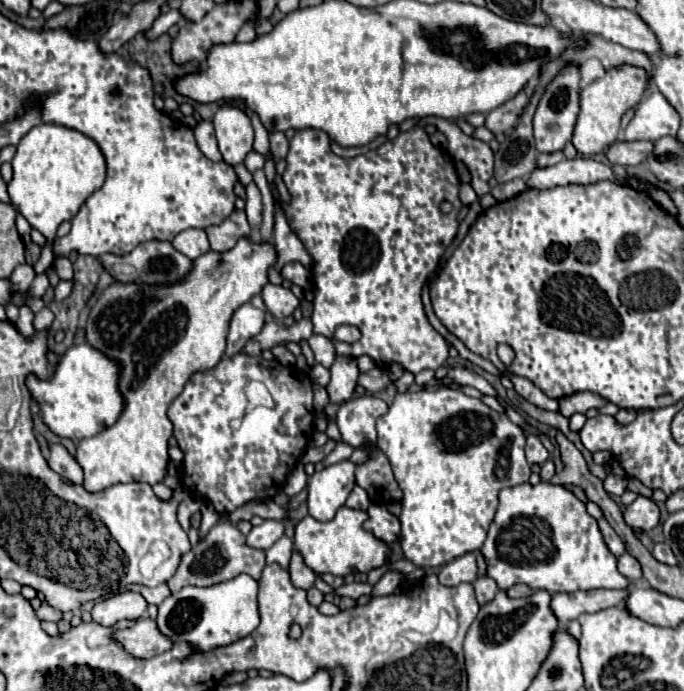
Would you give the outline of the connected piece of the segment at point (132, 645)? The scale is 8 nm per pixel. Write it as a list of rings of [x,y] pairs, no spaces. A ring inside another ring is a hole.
[[[142,618],[130,628],[116,630],[114,638],[120,640],[124,648],[136,658],[152,658],[174,646],[174,642],[160,632],[156,620],[152,618]]]

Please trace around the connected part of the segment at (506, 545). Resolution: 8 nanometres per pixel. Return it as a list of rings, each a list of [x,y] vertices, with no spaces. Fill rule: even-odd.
[[[540,482],[540,484],[536,484],[536,486],[532,486],[532,484],[520,484],[520,486],[504,488],[504,490],[500,492],[500,506],[498,506],[498,512],[496,512],[492,524],[490,524],[488,538],[486,538],[486,542],[484,542],[484,546],[482,546],[482,554],[484,554],[486,562],[488,562],[488,576],[492,576],[492,578],[498,582],[498,588],[504,588],[504,590],[508,590],[510,586],[520,584],[520,582],[528,584],[528,586],[534,588],[534,590],[548,590],[548,592],[552,592],[552,594],[554,594],[554,592],[596,590],[596,588],[626,590],[626,588],[632,584],[626,576],[622,576],[622,574],[618,572],[618,568],[616,568],[616,556],[612,556],[612,552],[610,552],[608,546],[604,544],[602,534],[600,534],[600,530],[598,530],[598,522],[596,522],[592,516],[588,516],[584,502],[580,502],[580,500],[578,500],[570,490],[566,490],[564,486],[554,486],[554,484],[548,484],[548,482]]]

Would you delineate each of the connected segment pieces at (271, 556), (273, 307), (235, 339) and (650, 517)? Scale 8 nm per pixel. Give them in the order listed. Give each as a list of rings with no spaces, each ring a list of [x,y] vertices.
[[[282,536],[272,548],[266,550],[266,562],[278,564],[282,570],[288,570],[290,556],[292,556],[292,538],[288,536]]]
[[[266,284],[262,290],[262,300],[266,304],[266,310],[274,314],[276,318],[286,318],[298,308],[298,298],[292,294],[292,290],[284,286],[274,286]]]
[[[244,304],[240,306],[230,322],[230,334],[228,334],[228,348],[226,348],[226,356],[234,356],[238,354],[244,344],[254,338],[264,326],[264,312],[254,308],[252,304]]]
[[[638,496],[630,506],[624,508],[624,522],[634,530],[652,530],[660,522],[660,510],[654,500]]]

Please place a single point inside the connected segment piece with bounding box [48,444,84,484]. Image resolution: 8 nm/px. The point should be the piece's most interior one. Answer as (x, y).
(60, 461)

